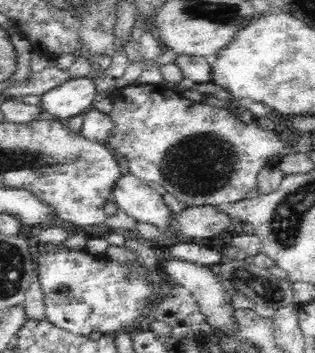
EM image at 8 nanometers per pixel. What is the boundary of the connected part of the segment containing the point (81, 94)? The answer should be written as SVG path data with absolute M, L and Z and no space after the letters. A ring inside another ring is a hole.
M87 76L69 78L41 96L43 110L53 118L64 120L83 114L94 107L97 97L96 78Z

